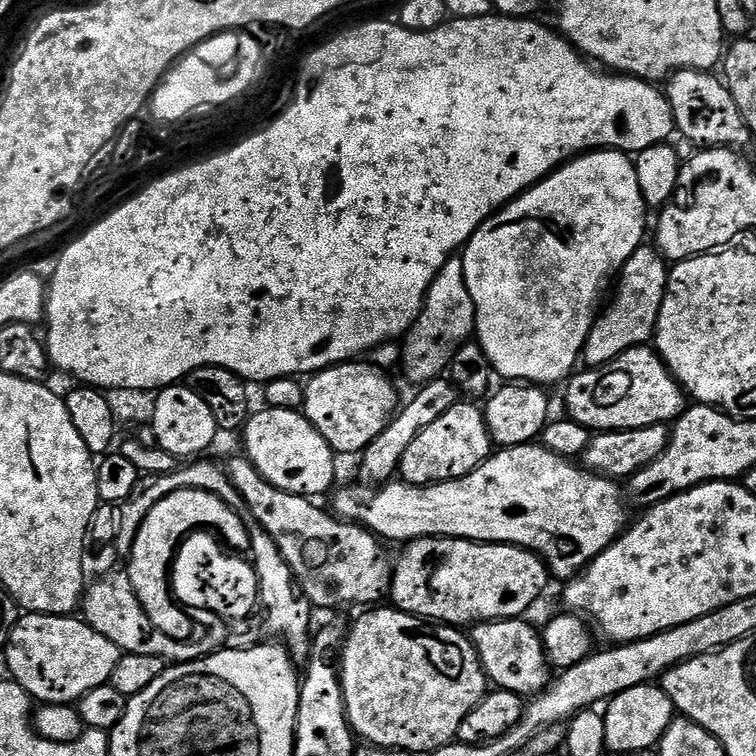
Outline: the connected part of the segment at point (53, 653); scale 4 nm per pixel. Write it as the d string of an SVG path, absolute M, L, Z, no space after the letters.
M37 612L21 615L12 628L2 656L8 659L7 675L22 685L33 701L41 705L75 705L90 690L109 683L122 653L110 638L102 638L83 619L71 616L47 616Z

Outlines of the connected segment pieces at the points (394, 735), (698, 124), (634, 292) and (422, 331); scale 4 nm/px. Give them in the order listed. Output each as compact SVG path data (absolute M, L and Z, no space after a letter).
M387 607L365 611L368 613L356 625L348 628L339 667L348 725L361 741L364 739L365 745L373 748L435 754L459 737L460 723L489 691L488 678L480 664L476 647L465 633L464 636L460 633L463 631L459 627L429 622L395 607Z
M681 68L679 72L667 77L666 95L676 123L675 131L701 149L744 150L744 147L754 140L754 134L746 126L742 110L738 110L738 102L734 102L728 85L719 75L712 75L716 74L708 70Z
M642 246L634 254L630 254L615 281L616 297L613 298L612 305L608 309L605 307L602 314L597 315L584 344L582 360L588 368L600 368L609 364L623 352L647 345L653 339L668 285L669 271L669 265L655 247Z
M453 258L442 266L434 278L424 298L424 309L403 341L405 378L412 386L423 386L431 380L441 379L449 371L457 350L473 339L475 331L476 307L466 286L464 262L463 259Z

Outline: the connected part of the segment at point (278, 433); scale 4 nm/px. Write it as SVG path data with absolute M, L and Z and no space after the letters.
M253 411L242 429L242 452L252 461L252 467L259 468L260 473L267 476L271 484L278 486L278 490L301 494L331 493L334 453L331 446L325 444L322 434L318 434L316 427L302 418L299 411L263 411Z

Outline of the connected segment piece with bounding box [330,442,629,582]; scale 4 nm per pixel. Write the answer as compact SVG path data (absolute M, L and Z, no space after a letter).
M540 442L493 451L486 463L477 466L461 480L422 485L389 482L373 492L355 487L344 488L340 493L337 491L331 497L331 511L340 519L355 522L385 541L411 542L434 536L486 544L513 544L539 556L549 573L561 582L579 576L594 558L598 558L598 554L618 539L629 523L628 512L624 509L626 496L617 481L598 476L579 463L554 454Z

